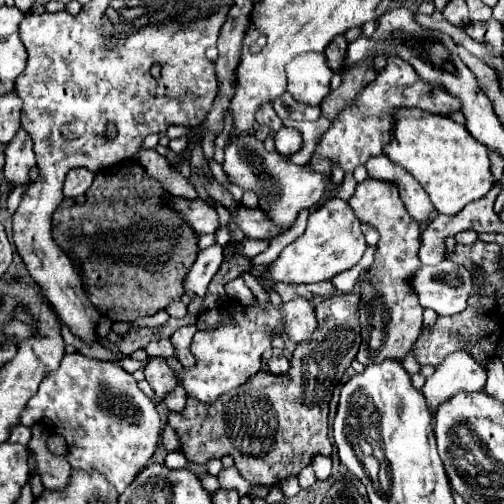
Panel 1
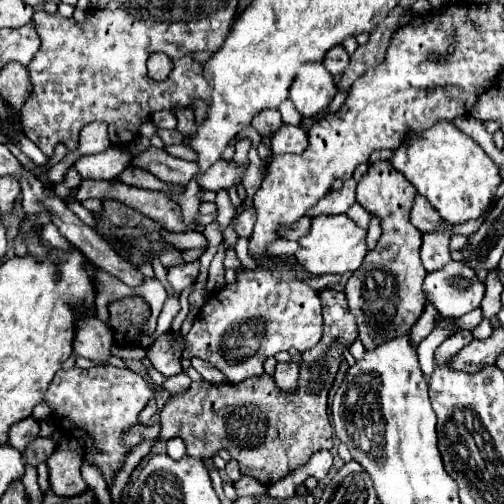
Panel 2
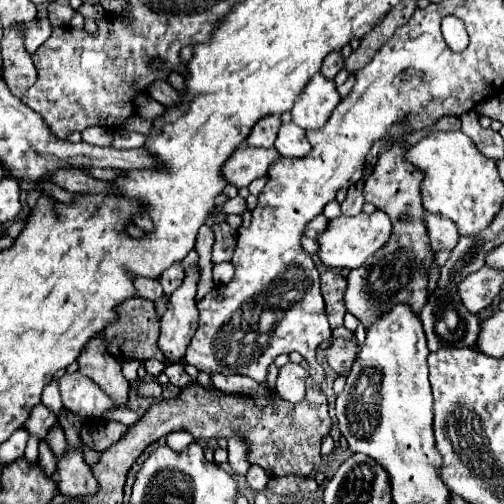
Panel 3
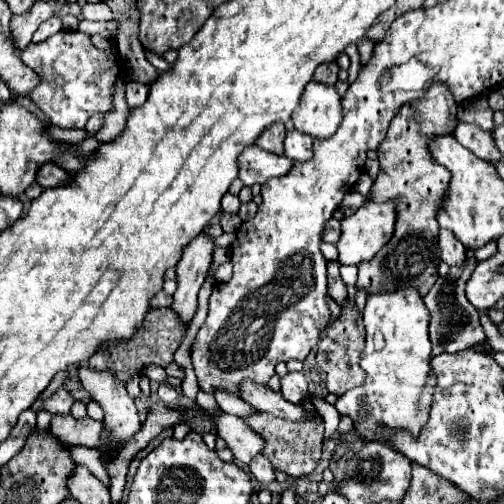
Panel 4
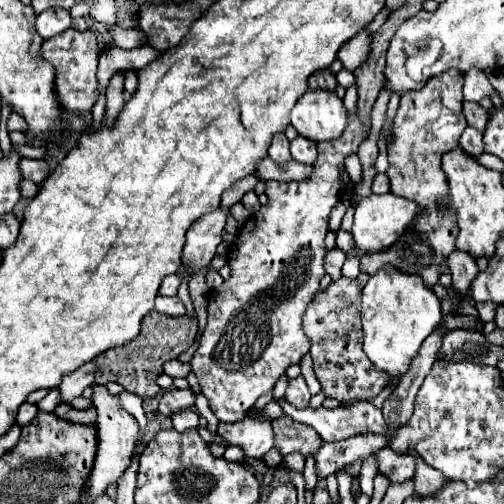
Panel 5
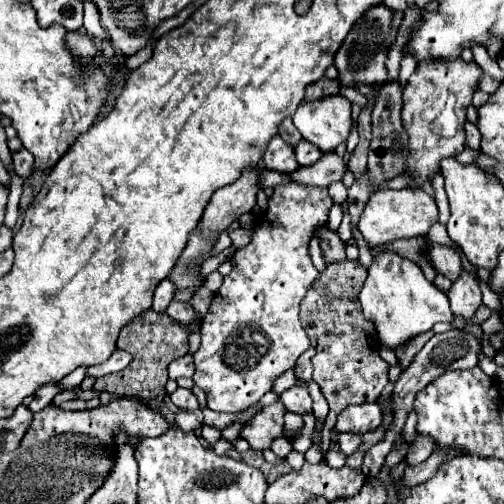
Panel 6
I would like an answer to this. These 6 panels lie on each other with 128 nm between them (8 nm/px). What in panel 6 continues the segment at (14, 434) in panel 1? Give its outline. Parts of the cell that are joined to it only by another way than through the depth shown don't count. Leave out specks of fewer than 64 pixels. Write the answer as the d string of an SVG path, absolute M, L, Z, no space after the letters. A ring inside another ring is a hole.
M114 350L114 354L112 354L106 362L88 368L88 370L86 370L86 376L100 378L100 376L106 376L106 374L112 374L112 372L120 372L120 370L124 370L130 362L132 362L132 356L130 356L128 352L124 352L124 350Z

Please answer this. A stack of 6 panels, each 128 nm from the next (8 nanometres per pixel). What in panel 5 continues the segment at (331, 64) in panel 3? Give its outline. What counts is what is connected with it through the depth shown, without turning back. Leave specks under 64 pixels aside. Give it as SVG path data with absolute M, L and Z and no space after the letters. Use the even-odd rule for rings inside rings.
M324 68L324 70L320 70L320 72L314 72L312 76L310 76L310 80L308 80L308 86L310 86L310 90L334 90L336 88L336 76L328 70L328 68Z

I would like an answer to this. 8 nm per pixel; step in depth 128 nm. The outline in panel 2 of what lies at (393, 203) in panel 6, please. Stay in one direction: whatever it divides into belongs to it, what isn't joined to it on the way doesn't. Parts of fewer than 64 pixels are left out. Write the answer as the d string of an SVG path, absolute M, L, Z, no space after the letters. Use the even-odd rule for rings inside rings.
M322 214L312 218L308 234L298 240L300 248L294 254L296 266L312 276L322 274L346 274L356 272L366 256L366 230L358 228L346 214Z

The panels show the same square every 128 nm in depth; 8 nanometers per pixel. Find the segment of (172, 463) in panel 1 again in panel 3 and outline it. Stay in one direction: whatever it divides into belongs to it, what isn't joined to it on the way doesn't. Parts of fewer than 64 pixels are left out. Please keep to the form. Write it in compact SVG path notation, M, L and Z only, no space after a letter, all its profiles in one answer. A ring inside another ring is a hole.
M172 432L166 436L166 444L174 450L174 452L182 452L184 448L188 448L188 444L192 444L194 438L188 432Z

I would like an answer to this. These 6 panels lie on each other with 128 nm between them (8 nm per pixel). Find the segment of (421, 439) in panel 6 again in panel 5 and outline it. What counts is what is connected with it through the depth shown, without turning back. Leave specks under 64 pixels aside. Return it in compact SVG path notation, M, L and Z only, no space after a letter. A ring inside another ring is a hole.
M382 448L376 452L378 474L386 476L392 484L402 484L414 476L416 458L408 454L396 454L390 448Z

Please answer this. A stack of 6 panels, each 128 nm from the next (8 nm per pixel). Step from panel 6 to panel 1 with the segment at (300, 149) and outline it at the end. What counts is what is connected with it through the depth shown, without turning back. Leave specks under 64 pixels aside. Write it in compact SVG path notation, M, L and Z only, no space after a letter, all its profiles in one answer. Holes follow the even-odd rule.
M280 128L280 132L274 134L276 150L284 156L296 154L302 148L302 134L296 128Z

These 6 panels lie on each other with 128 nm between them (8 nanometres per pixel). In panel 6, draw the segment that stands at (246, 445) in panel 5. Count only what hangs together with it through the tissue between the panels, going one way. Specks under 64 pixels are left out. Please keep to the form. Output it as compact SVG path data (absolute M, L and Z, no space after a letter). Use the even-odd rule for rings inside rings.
M278 400L270 406L264 406L250 422L240 430L240 438L244 438L252 450L270 448L272 440L282 436L284 432L284 404Z

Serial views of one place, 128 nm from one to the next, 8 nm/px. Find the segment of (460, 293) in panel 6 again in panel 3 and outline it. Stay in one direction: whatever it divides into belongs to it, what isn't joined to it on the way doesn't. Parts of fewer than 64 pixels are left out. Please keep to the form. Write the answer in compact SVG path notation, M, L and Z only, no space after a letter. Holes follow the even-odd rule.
M424 212L424 226L432 244L432 250L452 250L460 238L456 224L452 224L452 220L444 218L444 216L436 216L430 212Z

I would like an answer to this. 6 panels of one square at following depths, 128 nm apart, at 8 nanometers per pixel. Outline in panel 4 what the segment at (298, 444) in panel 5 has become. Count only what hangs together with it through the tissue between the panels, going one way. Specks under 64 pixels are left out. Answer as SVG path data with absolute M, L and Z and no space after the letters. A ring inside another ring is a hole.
M250 414L246 422L254 432L258 432L264 438L266 448L262 448L262 454L270 460L274 470L286 472L292 478L302 478L314 472L322 456L322 434L324 434L322 420L304 420L296 424L296 422L282 422L280 418L268 414Z

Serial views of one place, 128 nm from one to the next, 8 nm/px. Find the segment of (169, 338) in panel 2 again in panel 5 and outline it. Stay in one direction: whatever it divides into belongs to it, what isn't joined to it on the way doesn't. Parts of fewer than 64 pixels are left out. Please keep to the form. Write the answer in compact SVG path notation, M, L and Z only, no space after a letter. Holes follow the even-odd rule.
M216 208L190 226L190 230L186 232L186 244L182 248L182 264L188 268L188 276L206 268L216 256L216 248L222 242L224 224L226 212Z

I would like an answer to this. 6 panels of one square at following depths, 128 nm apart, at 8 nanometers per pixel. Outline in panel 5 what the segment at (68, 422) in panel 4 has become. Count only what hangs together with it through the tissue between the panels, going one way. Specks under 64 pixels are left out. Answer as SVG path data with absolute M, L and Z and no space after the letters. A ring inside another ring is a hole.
M60 404L60 406L56 406L54 414L58 418L68 420L68 422L74 422L74 424L88 424L88 426L94 426L96 424L96 412L94 412L94 408L90 408L90 410L76 410L72 406Z

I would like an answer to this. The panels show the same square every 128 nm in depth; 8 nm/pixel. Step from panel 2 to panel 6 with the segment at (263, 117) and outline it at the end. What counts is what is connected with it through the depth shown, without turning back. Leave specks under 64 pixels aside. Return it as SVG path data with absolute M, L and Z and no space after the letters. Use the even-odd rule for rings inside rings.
M274 136L270 140L264 154L264 164L268 170L276 170L276 172L294 172L296 168L300 168L294 156L294 148L286 144L280 136Z

